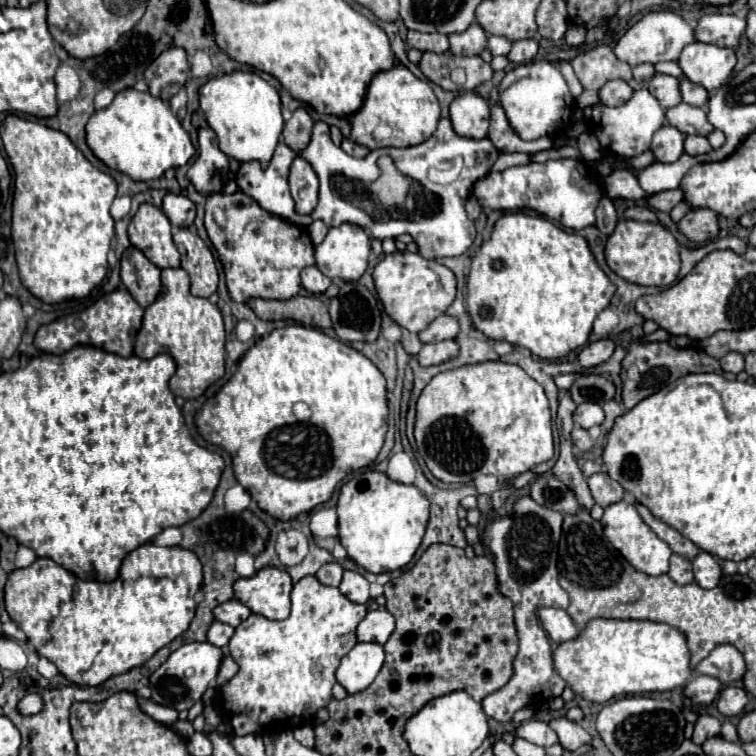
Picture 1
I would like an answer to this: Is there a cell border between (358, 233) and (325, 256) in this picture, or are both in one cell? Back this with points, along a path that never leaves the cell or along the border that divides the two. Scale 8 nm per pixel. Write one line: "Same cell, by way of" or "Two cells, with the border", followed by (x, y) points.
Same cell, by way of (339, 243), (334, 253)

